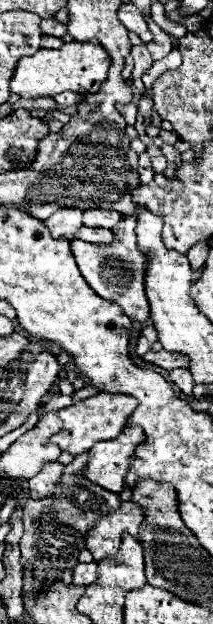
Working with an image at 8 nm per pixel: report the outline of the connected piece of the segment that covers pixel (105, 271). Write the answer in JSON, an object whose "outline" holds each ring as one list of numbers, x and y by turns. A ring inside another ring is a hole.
{"outline":[[136,212,122,216,120,224,116,224,112,244,90,244,82,240,72,240,72,252,76,256,78,268,88,282,88,286,108,302,114,302,122,308,122,312,134,322,146,322,150,318,148,300,144,296,144,256,136,248]]}

